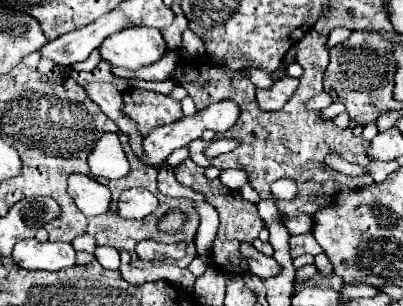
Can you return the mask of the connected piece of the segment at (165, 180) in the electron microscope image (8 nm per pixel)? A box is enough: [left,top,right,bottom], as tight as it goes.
[157,169,205,199]

